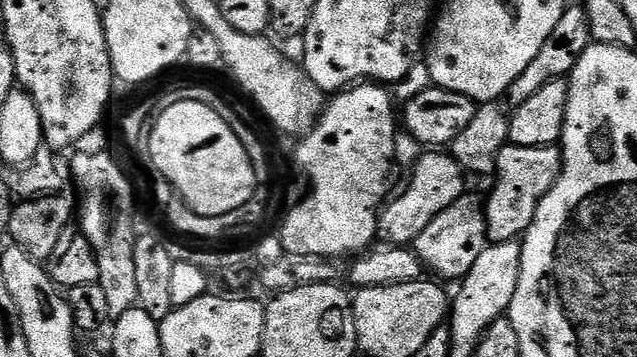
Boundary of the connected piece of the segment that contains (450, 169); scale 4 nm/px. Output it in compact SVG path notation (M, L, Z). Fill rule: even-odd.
M429 150L421 156L417 165L414 167L414 174L410 180L410 186L407 194L403 198L386 203L379 212L379 232L382 237L386 236L386 241L392 242L397 246L409 246L417 241L419 234L423 234L423 230L427 228L431 218L435 218L435 214L443 214L443 210L447 210L447 206L451 206L459 197L466 195L465 188L466 173L460 164L453 159L452 155L445 150Z

